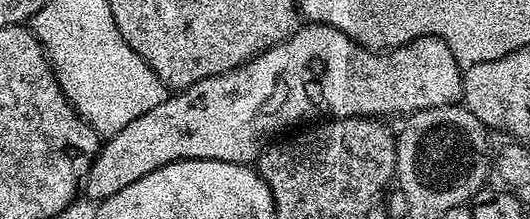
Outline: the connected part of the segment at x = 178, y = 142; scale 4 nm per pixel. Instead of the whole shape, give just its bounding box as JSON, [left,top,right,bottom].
[85,22,464,202]

